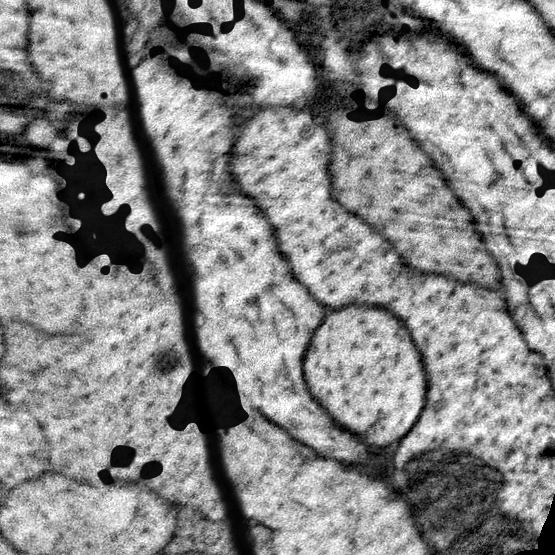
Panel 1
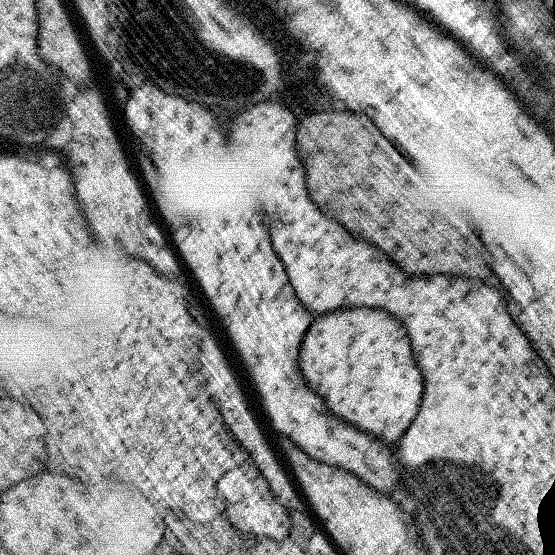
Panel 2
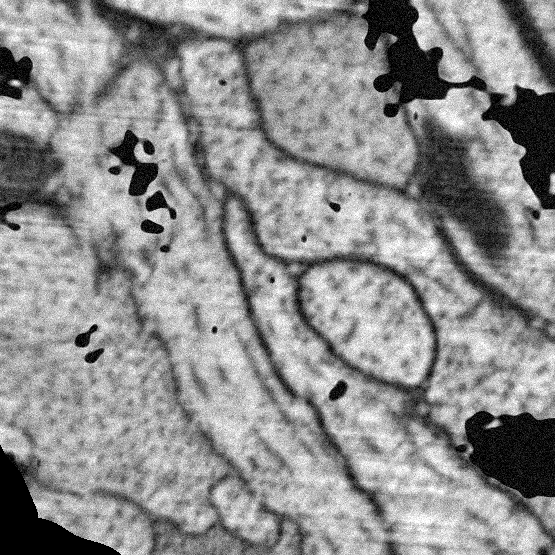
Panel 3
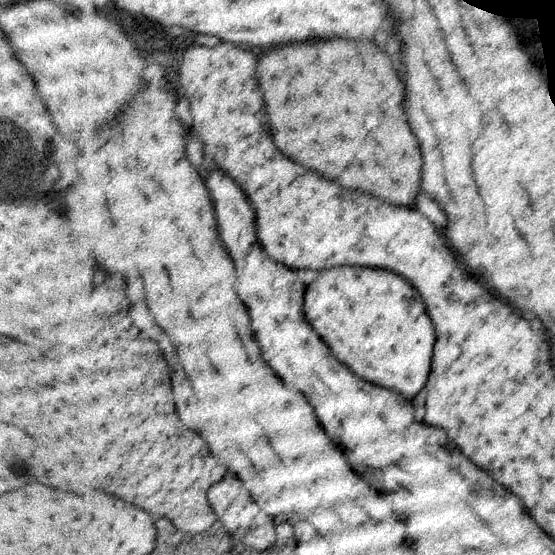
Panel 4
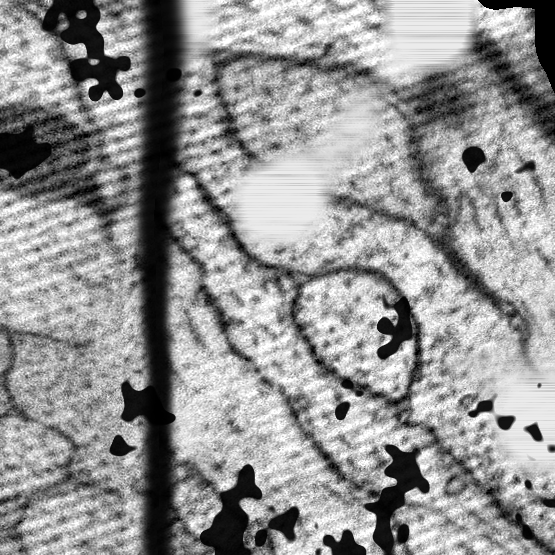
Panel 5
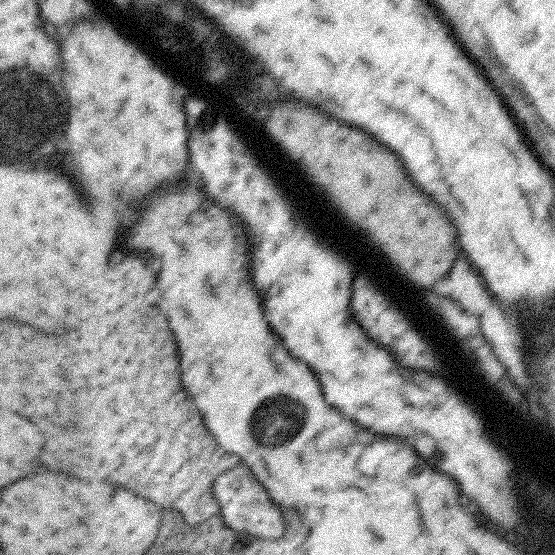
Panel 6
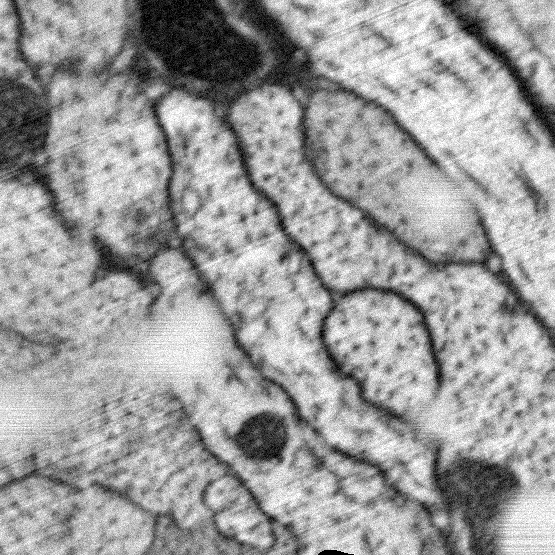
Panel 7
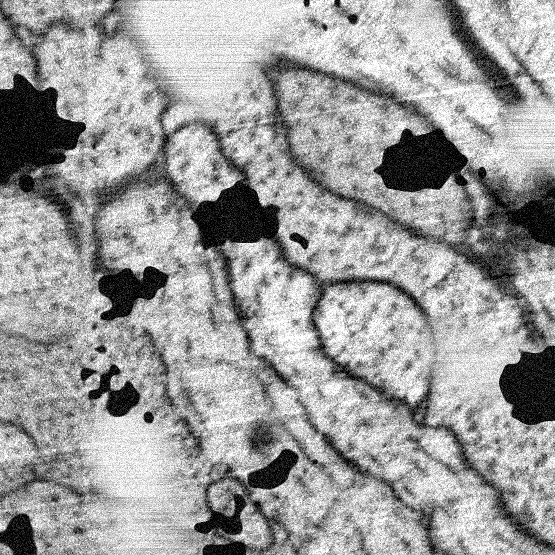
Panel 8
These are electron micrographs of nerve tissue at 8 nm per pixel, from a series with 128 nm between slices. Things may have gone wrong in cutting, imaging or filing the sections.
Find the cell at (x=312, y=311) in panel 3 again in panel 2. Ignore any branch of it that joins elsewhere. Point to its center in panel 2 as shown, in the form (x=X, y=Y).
(x=355, y=357)

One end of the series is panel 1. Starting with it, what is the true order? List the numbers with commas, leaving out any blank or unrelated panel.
1, 2, 7, 6, 8, 5, 4, 3

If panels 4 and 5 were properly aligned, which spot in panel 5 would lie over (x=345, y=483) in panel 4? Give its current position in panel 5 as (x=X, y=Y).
(x=326, y=483)

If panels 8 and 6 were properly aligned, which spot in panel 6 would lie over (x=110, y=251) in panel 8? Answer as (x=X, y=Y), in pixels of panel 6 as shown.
(x=130, y=231)

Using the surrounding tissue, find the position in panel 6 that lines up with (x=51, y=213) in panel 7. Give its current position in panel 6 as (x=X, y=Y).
(x=69, y=194)

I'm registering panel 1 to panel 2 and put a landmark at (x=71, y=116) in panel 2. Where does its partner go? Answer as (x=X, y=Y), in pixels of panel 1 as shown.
(x=65, y=123)

